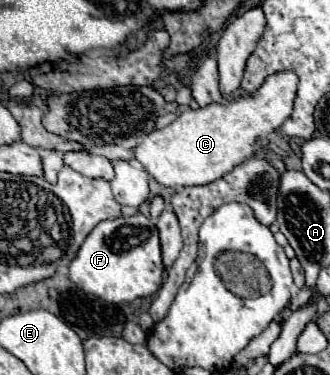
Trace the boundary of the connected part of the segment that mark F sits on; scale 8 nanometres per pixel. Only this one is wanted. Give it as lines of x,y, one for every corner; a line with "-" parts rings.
134,215
134,217
116,217
110,221
98,223
90,235
84,239
80,245
76,257
68,265
68,279
78,285
84,293
94,295
96,299
108,301
108,303
130,303
140,297
150,297
158,291
164,275
164,265
162,265
162,255
160,255
160,241
158,241
158,229
152,219
144,215

